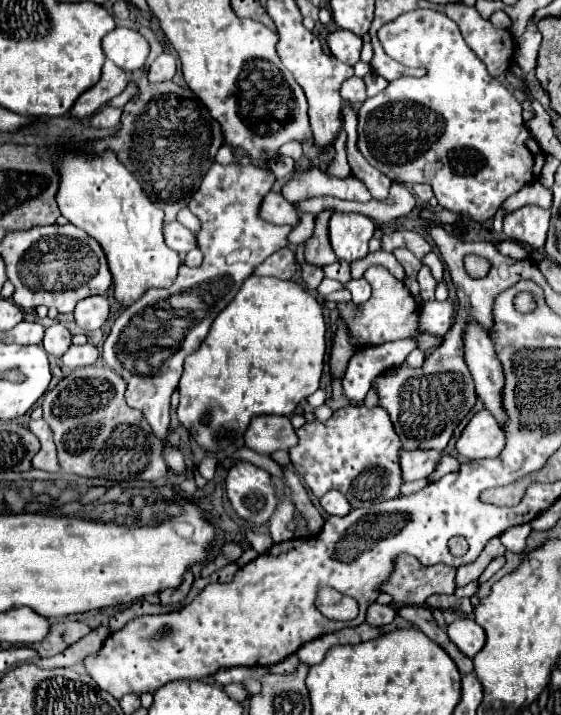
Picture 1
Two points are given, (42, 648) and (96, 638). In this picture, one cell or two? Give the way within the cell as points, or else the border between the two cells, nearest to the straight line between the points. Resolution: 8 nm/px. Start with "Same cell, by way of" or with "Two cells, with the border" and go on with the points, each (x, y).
Two cells, with the border (41, 658), (53, 657), (58, 655), (58, 653), (63, 653), (72, 643), (76, 643), (76, 641), (91, 633), (91, 628)

